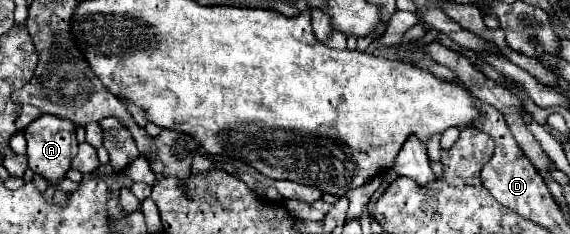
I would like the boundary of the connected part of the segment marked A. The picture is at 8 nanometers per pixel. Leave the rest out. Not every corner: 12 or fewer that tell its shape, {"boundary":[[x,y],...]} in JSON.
{"boundary":[[41,115],[25,129],[29,169],[57,185],[77,153],[75,125]]}

